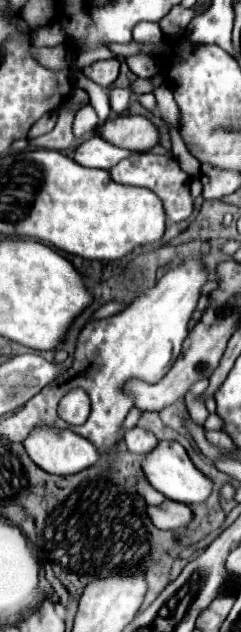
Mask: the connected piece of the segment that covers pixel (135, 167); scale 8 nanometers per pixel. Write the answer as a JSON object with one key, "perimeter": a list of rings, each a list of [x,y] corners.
{"perimeter":[[[134,152],[130,158],[126,158],[120,164],[116,164],[110,170],[110,176],[118,184],[142,186],[142,188],[154,190],[160,196],[160,200],[162,200],[162,204],[166,208],[166,216],[168,216],[170,222],[182,222],[194,210],[194,198],[190,194],[192,178],[180,168],[180,162],[170,154],[148,154],[148,152],[140,154],[140,152]]]}

